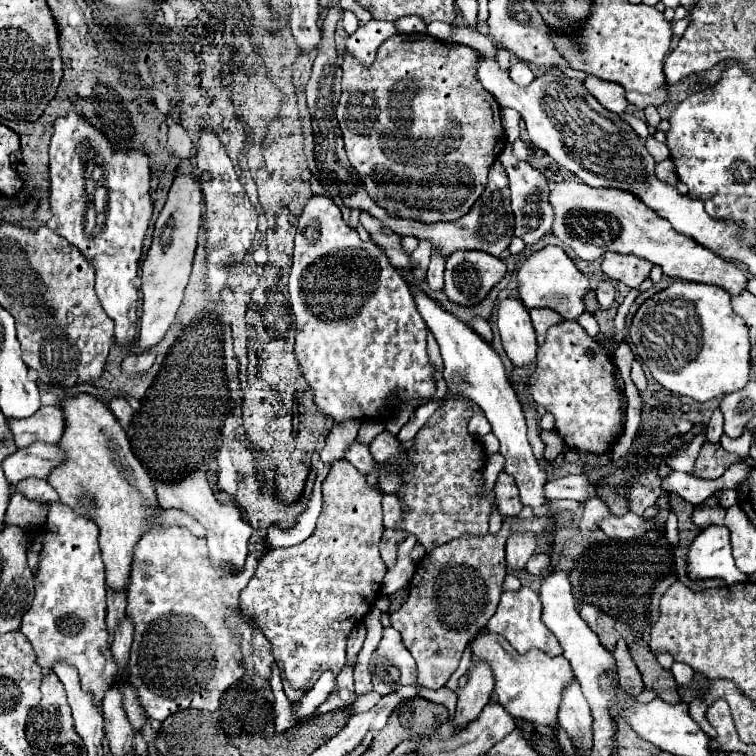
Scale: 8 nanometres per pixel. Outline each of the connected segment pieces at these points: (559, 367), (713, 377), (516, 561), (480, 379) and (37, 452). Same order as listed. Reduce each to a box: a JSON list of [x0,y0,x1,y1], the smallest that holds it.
[[525,321,627,457],[627,281,749,401],[505,533,537,571],[409,283,551,517],[3,443,61,485]]

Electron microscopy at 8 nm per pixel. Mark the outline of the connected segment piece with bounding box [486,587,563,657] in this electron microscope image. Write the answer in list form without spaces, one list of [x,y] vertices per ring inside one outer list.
[[[521,587],[519,591],[501,595],[497,613],[487,623],[486,629],[489,632],[503,635],[515,647],[515,651],[519,651],[519,653],[525,653],[529,649],[541,649],[551,657],[561,655],[563,647],[559,645],[555,635],[545,627],[545,623],[541,621],[541,613],[543,613],[543,607],[539,603],[539,595],[535,591],[531,591],[529,587]]]

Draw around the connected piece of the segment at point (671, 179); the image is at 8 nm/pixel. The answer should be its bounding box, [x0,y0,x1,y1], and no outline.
[655,159,679,187]

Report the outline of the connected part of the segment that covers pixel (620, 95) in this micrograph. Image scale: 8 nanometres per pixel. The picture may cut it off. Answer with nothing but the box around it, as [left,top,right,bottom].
[585,77,629,113]

